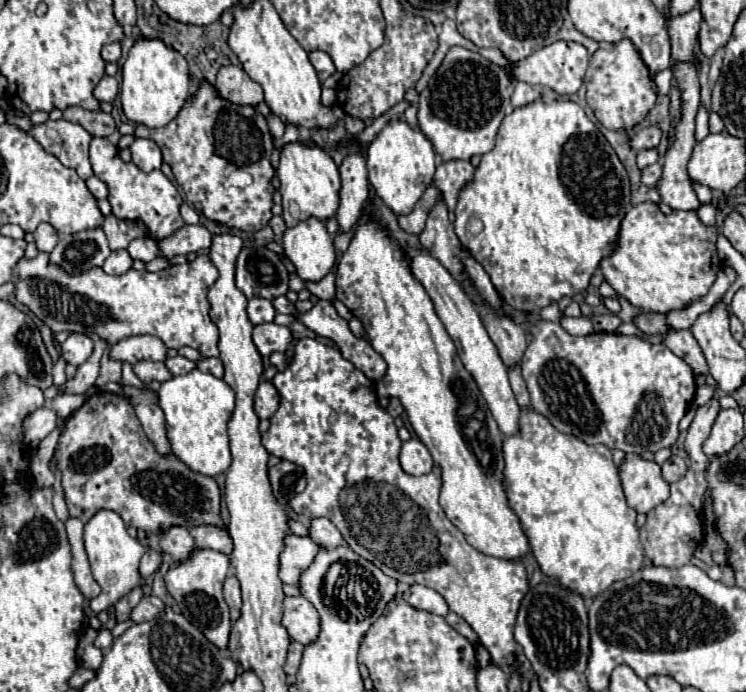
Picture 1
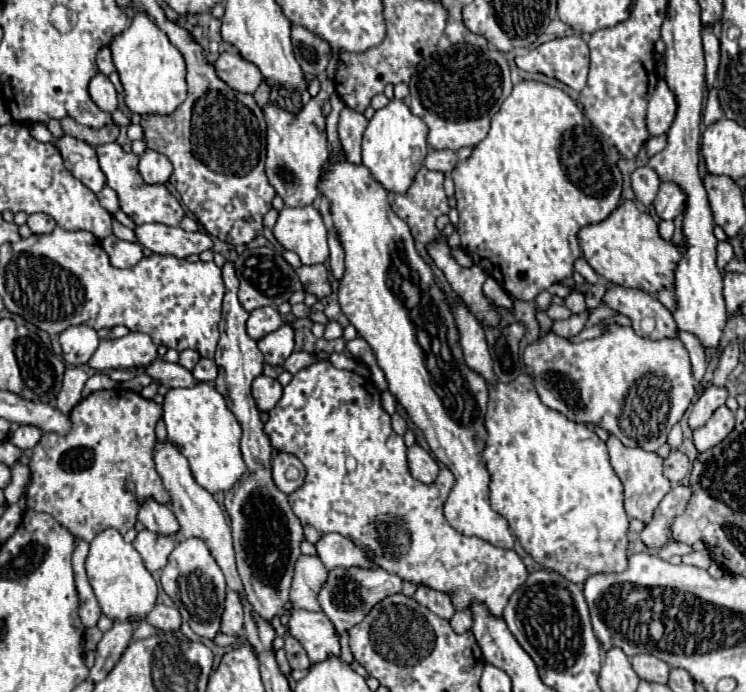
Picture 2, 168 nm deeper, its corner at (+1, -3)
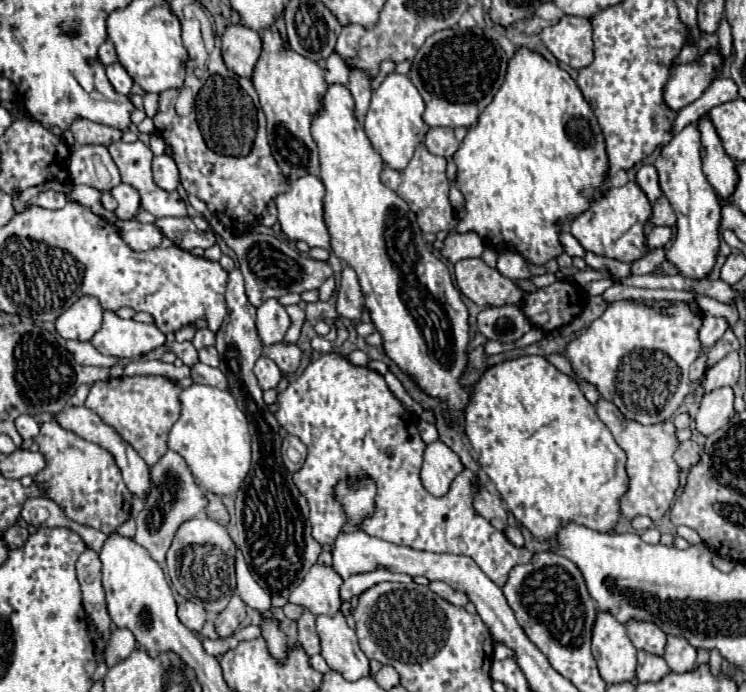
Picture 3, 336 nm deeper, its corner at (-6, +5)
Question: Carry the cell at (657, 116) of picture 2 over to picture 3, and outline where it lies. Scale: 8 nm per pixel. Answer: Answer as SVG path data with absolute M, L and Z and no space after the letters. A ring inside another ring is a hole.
M708 52L692 64L670 68L670 78L664 86L664 102L670 110L678 112L702 96L714 78L720 76L724 60L718 52Z

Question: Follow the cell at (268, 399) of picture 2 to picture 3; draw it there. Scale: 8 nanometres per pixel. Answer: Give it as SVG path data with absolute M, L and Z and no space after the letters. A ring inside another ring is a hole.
M260 356L256 366L254 366L254 374L258 378L258 384L262 390L270 390L276 388L278 382L282 380L282 372L280 368L268 358L268 356Z

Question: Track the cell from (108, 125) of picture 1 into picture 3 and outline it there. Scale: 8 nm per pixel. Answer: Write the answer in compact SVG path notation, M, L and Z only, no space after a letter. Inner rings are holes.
M76 118L70 126L74 138L78 144L102 144L110 146L112 142L118 142L122 138L122 132L118 128L110 128L104 124L96 124L84 118Z

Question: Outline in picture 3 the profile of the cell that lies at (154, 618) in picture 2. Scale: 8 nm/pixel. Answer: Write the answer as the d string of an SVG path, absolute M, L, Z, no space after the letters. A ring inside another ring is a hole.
M182 602L182 604L178 604L178 618L188 630L200 632L206 622L206 612L202 606L198 606L194 602Z

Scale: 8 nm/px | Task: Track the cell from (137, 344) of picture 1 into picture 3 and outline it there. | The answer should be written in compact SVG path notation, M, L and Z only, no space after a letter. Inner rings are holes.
M104 312L102 328L90 344L104 356L134 360L164 346L164 342L166 336L154 324L122 320L114 312Z

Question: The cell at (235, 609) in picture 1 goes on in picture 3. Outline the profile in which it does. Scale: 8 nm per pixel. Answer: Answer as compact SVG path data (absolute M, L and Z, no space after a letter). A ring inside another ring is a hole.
M238 594L232 596L228 606L216 616L216 630L220 638L228 638L232 632L236 632L246 618L246 604Z

